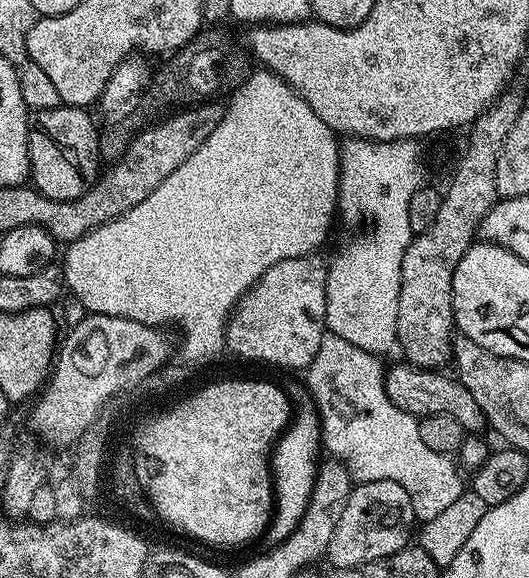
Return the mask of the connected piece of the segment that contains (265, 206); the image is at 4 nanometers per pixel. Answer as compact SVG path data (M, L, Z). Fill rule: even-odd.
M253 69L246 81L227 99L224 115L214 132L206 136L198 152L194 152L194 156L190 156L186 164L174 168L174 172L170 172L170 176L166 176L166 180L162 180L162 184L158 184L158 188L154 188L154 192L150 192L150 196L146 196L146 200L142 200L138 208L130 208L130 212L118 216L113 222L102 224L76 242L67 243L68 255L64 262L62 258L67 289L70 294L72 290L73 296L85 306L83 309L89 314L118 316L157 328L177 326L184 333L180 350L189 358L184 357L189 363L204 362L207 358L214 357L220 349L225 349L226 327L236 303L264 275L266 268L278 264L278 260L290 260L313 253L317 249L316 245L327 236L332 218L334 222L338 214L336 197L340 194L340 147L341 143L334 131L314 113L314 108L310 108L306 100L302 100L302 96L293 92L290 84L282 80L282 76L278 76L273 70Z

